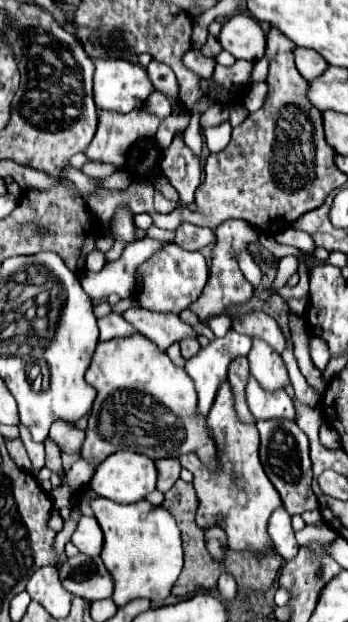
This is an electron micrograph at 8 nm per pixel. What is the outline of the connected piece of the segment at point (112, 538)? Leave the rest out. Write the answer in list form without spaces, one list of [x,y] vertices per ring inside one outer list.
[[[107,498],[91,500],[91,510],[105,534],[101,558],[115,578],[113,602],[125,606],[135,598],[165,600],[183,568],[181,534],[175,518],[163,508],[147,500],[135,504],[117,504]]]

